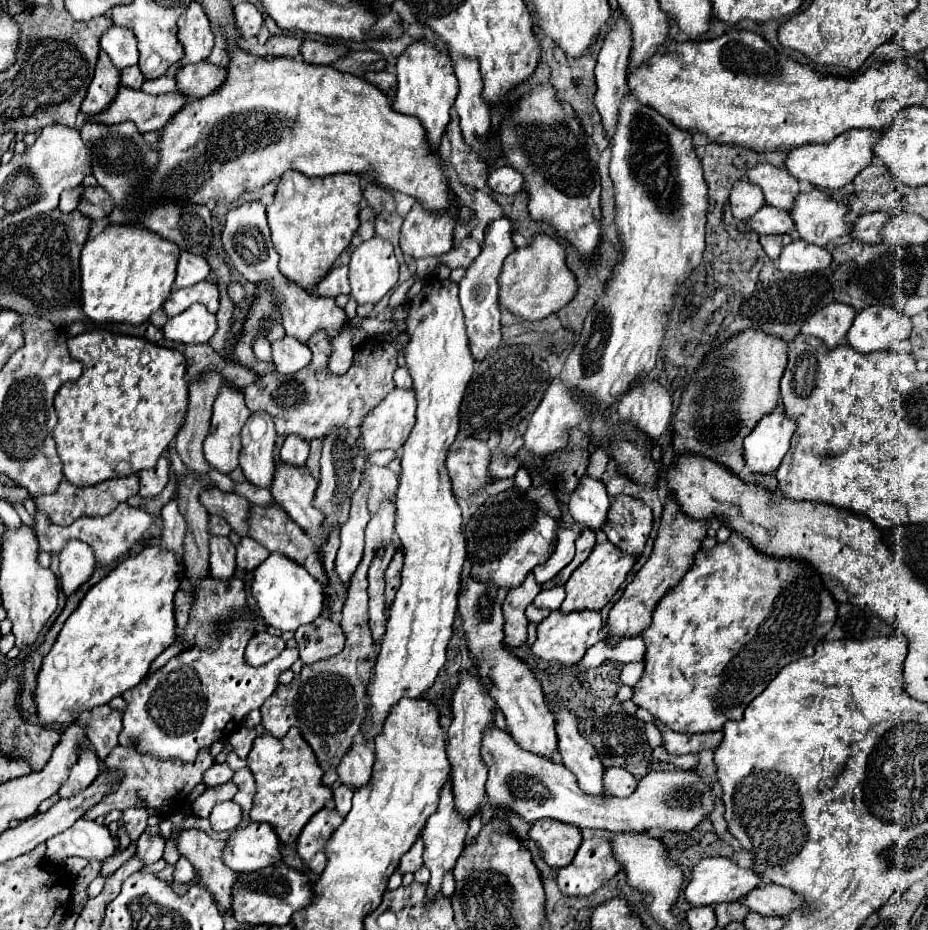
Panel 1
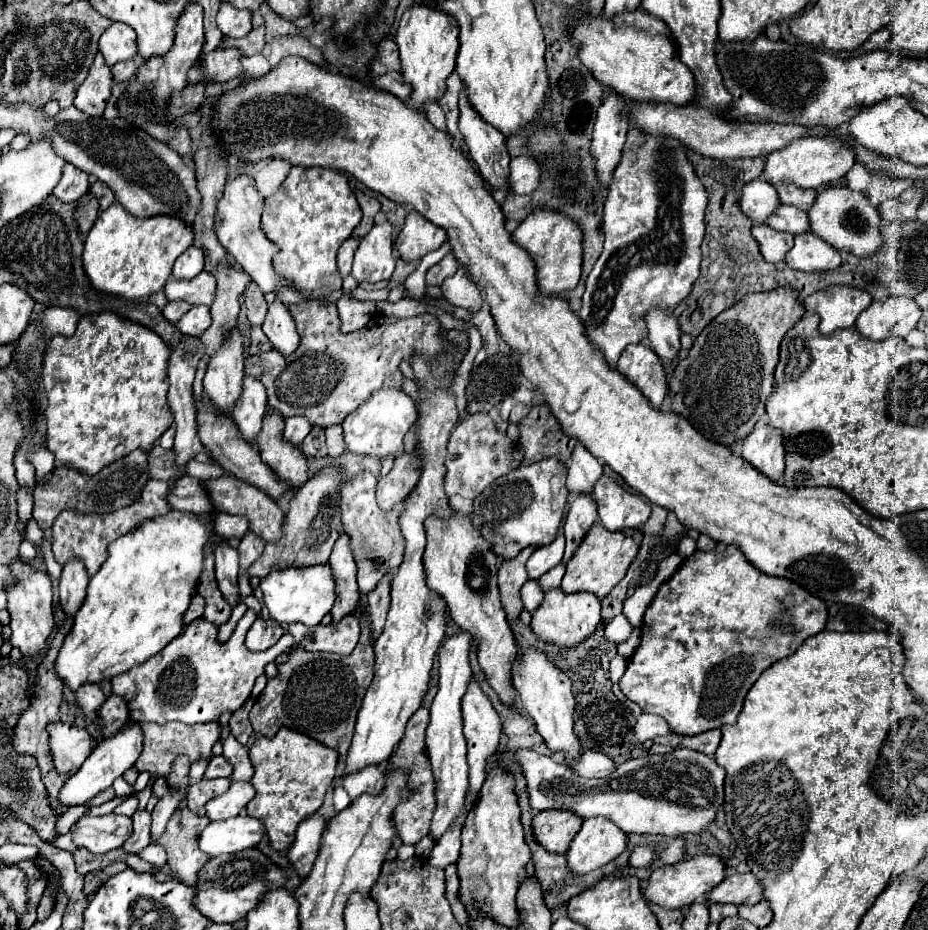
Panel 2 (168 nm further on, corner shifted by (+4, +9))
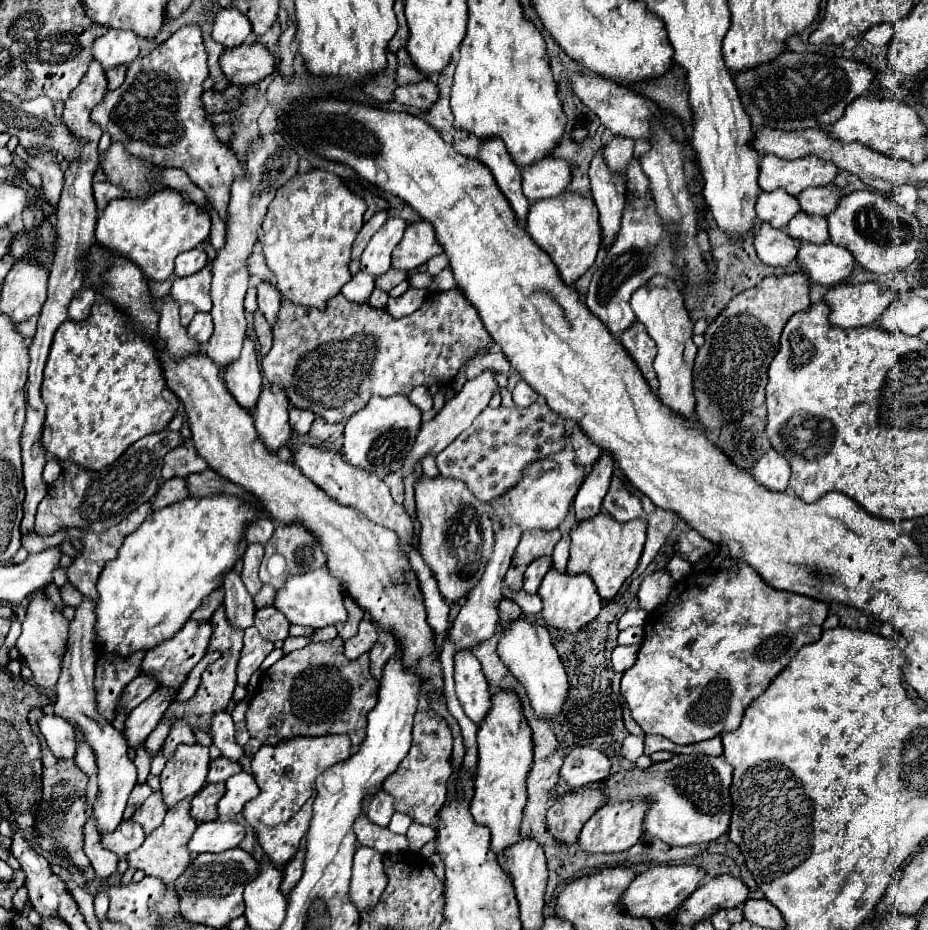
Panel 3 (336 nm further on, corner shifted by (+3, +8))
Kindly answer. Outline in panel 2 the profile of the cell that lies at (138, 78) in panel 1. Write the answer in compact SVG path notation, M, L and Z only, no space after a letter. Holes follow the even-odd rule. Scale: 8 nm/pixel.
M124 60L124 62L118 62L112 66L112 76L114 76L114 82L124 82L124 80L130 80L138 70L138 62L136 60Z

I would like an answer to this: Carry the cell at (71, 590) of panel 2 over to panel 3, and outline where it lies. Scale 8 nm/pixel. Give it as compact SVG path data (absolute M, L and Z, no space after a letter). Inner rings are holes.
M83 597L83 601L75 607L75 617L69 625L67 653L63 659L61 677L55 687L55 693L57 693L55 715L77 725L79 731L83 733L83 741L91 745L91 749L95 751L97 767L99 767L99 801L93 815L97 819L99 833L103 833L103 831L113 831L121 823L127 797L137 783L137 769L127 755L127 743L123 741L123 735L97 709L97 697L95 697L95 687L93 687L93 671L95 671L95 661L97 661L93 609L95 609L95 601L91 601L89 597Z

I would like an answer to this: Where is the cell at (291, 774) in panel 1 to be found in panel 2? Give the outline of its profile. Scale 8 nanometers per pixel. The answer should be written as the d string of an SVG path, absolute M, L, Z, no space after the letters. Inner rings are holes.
M280 728L274 738L256 738L254 746L250 748L250 760L254 764L254 776L250 782L256 788L256 796L248 802L246 812L264 824L270 846L284 852L294 842L296 826L322 806L322 800L336 774L338 754L334 748L326 748L314 738Z

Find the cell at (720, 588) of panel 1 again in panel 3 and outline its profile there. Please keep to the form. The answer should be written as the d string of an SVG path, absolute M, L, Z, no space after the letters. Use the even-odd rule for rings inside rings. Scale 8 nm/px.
M737 561L737 569L705 571L699 579L679 581L667 603L645 621L645 639L639 647L637 661L621 679L621 693L633 719L645 733L663 735L679 745L699 743L721 731L735 731L745 707L767 689L771 679L785 669L791 657L801 647L819 641L827 611L829 607L823 601L769 587L759 573L743 561Z

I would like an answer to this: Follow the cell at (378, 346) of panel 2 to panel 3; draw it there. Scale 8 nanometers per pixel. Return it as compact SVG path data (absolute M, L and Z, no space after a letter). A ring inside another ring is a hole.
M451 289L451 291L445 291L445 293L433 293L429 295L427 299L433 299L433 301L425 301L415 313L407 315L407 317L401 317L401 319L395 319L391 317L385 309L375 309L371 305L355 305L351 301L347 301L343 295L337 295L333 299L327 301L327 309L319 311L319 309L313 309L313 307L303 307L303 305L295 305L287 299L283 299L283 305L281 305L281 311L279 311L279 321L277 325L273 327L273 347L271 351L263 357L261 361L261 371L265 375L265 379L271 383L271 385L281 385L285 387L287 395L289 395L289 407L291 409L309 409L311 413L315 413L317 417L323 417L325 421L329 423L345 423L353 413L361 411L363 405L367 405L367 401L373 397L373 395L381 395L381 397L391 397L391 395L409 395L415 387L423 385L423 387L431 387L431 385L447 385L453 381L453 377L457 375L459 367L469 361L471 357L475 357L477 349L481 347L489 347L491 345L491 337L485 329L485 325L481 323L479 319L479 313L477 309L467 303L465 295L459 291L459 289Z

